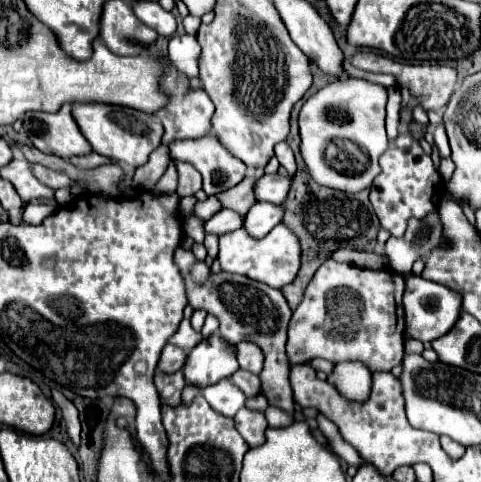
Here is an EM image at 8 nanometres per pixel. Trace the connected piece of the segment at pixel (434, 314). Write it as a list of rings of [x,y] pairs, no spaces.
[[[416,274],[406,276],[404,290],[404,316],[406,316],[406,334],[420,342],[432,342],[444,336],[460,316],[460,294],[444,288],[442,284],[424,280]]]

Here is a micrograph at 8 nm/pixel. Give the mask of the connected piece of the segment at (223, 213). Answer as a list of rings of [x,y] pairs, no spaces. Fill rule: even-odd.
[[[226,208],[216,212],[210,220],[204,222],[204,232],[216,234],[216,236],[222,236],[222,234],[238,230],[238,228],[242,228],[242,216],[236,216],[236,212],[228,212]]]

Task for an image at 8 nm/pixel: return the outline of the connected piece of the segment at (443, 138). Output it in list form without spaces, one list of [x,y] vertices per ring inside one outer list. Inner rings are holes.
[[[438,126],[438,128],[434,130],[434,144],[438,146],[440,158],[450,158],[450,146],[448,146],[448,136],[446,136],[444,126]]]

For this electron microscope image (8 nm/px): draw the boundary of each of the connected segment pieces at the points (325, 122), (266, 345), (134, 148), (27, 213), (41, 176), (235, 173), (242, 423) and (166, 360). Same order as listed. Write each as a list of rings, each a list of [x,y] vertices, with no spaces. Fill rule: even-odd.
[[[348,78],[348,80],[336,80],[326,84],[322,90],[318,90],[314,96],[310,96],[302,110],[300,110],[300,156],[306,164],[308,174],[316,180],[316,184],[340,192],[360,192],[364,188],[372,186],[372,180],[380,172],[378,158],[386,152],[388,140],[386,140],[386,88],[380,84],[372,84],[368,80]]]
[[[182,248],[174,250],[174,262],[180,268],[180,274],[184,278],[186,284],[186,296],[188,296],[188,304],[192,308],[204,308],[206,312],[214,314],[220,320],[220,336],[230,340],[232,344],[240,342],[240,334],[244,334],[246,342],[254,342],[256,346],[262,348],[264,352],[264,370],[260,374],[260,380],[264,384],[264,396],[268,398],[268,402],[272,406],[278,406],[282,410],[286,410],[288,414],[294,414],[294,398],[292,398],[292,388],[288,382],[288,360],[286,360],[286,352],[284,352],[284,344],[286,344],[286,330],[288,330],[288,320],[292,316],[284,296],[280,290],[250,280],[246,276],[240,274],[210,274],[208,284],[196,286],[190,280],[188,268],[192,262],[196,262],[192,252],[186,252]]]
[[[74,104],[74,120],[86,140],[92,144],[94,152],[112,158],[116,162],[126,162],[134,168],[148,162],[148,156],[160,146],[164,128],[152,114],[142,110],[132,110],[126,106],[108,106],[108,104]]]
[[[30,202],[30,204],[26,204],[26,208],[24,208],[24,218],[26,218],[30,224],[40,224],[44,218],[52,216],[54,212],[56,212],[56,206],[54,206],[54,204]]]
[[[36,164],[36,166],[32,168],[32,172],[34,172],[34,176],[36,176],[44,186],[48,186],[48,188],[52,188],[52,190],[68,188],[68,186],[70,186],[68,176],[64,176],[62,172],[54,172],[54,170],[44,168],[44,166],[40,166],[40,164]]]
[[[216,136],[172,142],[170,156],[190,162],[202,174],[202,190],[208,196],[236,186],[246,176],[246,166],[218,144]]]
[[[242,408],[236,416],[234,416],[234,422],[236,422],[236,430],[240,432],[240,436],[246,440],[246,444],[250,448],[256,448],[260,444],[264,444],[266,436],[266,418],[262,412],[256,412],[256,410],[250,410],[250,408]]]
[[[166,344],[162,354],[160,354],[160,362],[158,362],[158,370],[160,372],[178,372],[182,370],[184,366],[184,360],[186,360],[186,352],[178,346],[172,346],[172,344]]]

